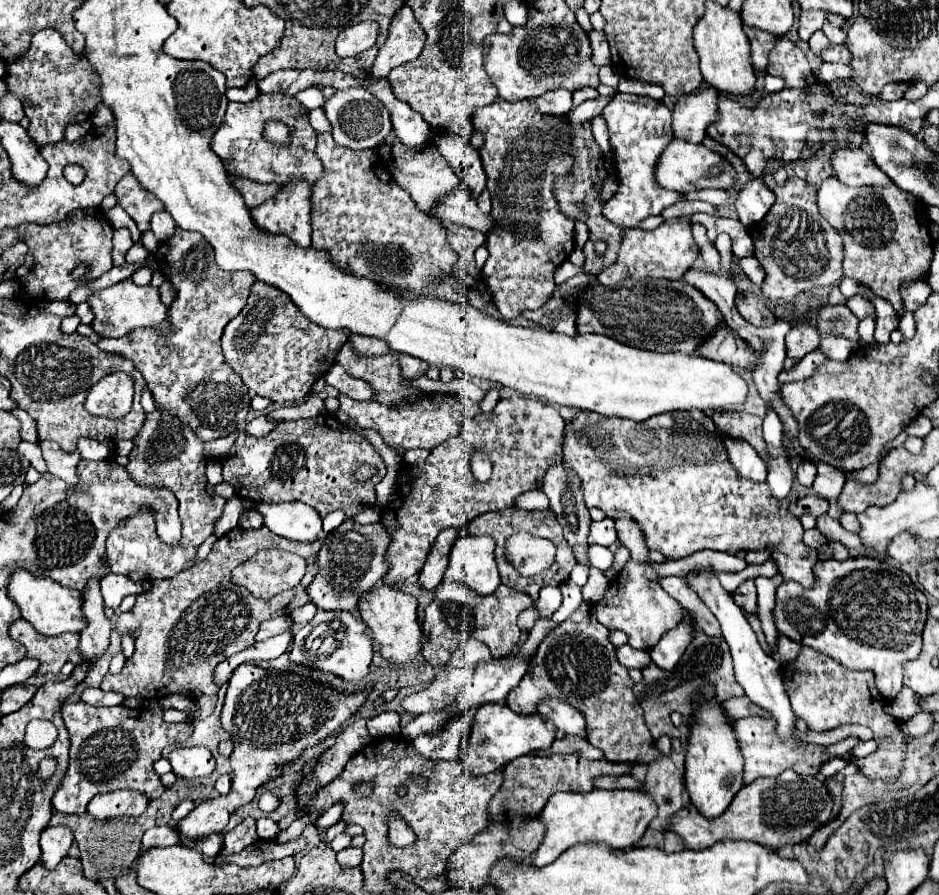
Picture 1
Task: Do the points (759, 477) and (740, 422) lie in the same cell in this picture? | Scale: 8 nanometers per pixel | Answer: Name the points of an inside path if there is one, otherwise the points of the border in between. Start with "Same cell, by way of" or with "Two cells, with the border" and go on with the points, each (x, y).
Two cells, with the border (721, 434), (731, 435), (732, 439), (743, 439), (751, 443), (751, 446), (755, 448), (759, 456), (762, 456), (763, 460), (766, 461)

